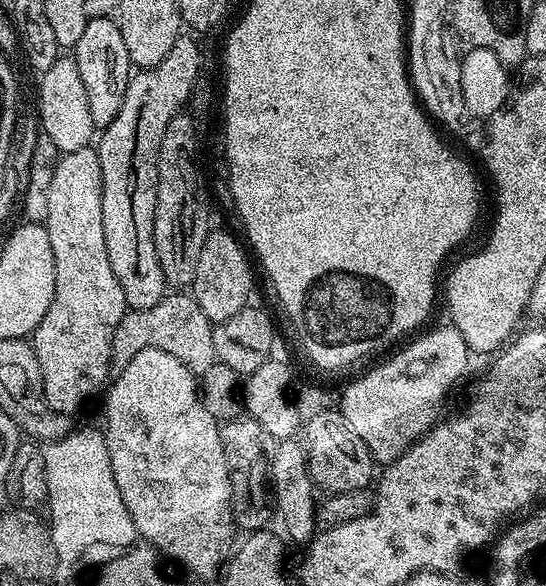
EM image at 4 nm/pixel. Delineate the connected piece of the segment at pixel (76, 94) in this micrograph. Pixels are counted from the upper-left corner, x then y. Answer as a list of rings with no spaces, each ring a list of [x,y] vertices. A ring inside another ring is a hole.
[[[60,55],[59,59],[53,62],[53,66],[49,66],[49,70],[41,73],[37,83],[38,123],[41,125],[42,135],[51,140],[61,154],[88,147],[97,129],[93,114],[89,114],[89,98],[85,95],[81,74],[77,71],[77,62],[70,55]]]

